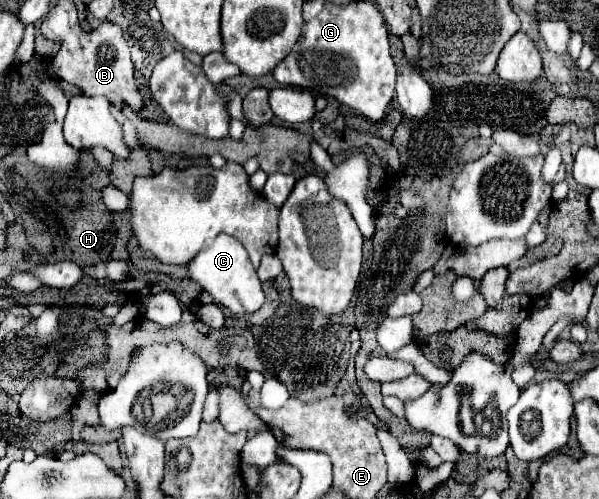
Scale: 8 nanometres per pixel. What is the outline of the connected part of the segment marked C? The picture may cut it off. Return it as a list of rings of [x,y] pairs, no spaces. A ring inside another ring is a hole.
[[[217,235],[207,247],[203,247],[187,265],[189,279],[199,283],[203,291],[207,291],[217,305],[225,307],[235,317],[251,315],[263,305],[263,289],[257,277],[255,267],[251,265],[245,247],[231,235]]]

